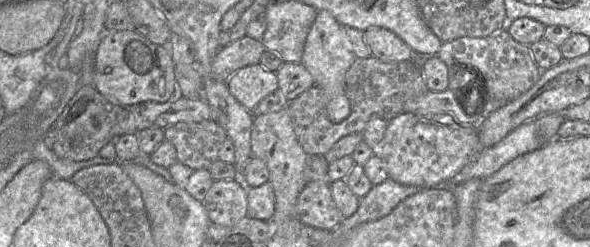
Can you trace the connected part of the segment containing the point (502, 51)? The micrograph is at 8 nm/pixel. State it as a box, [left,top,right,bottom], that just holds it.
[437,29,543,102]

